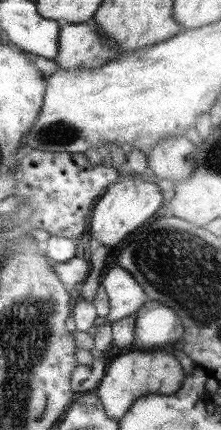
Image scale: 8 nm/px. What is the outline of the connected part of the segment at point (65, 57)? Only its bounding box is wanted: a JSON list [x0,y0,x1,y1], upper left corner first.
[56,22,118,69]

